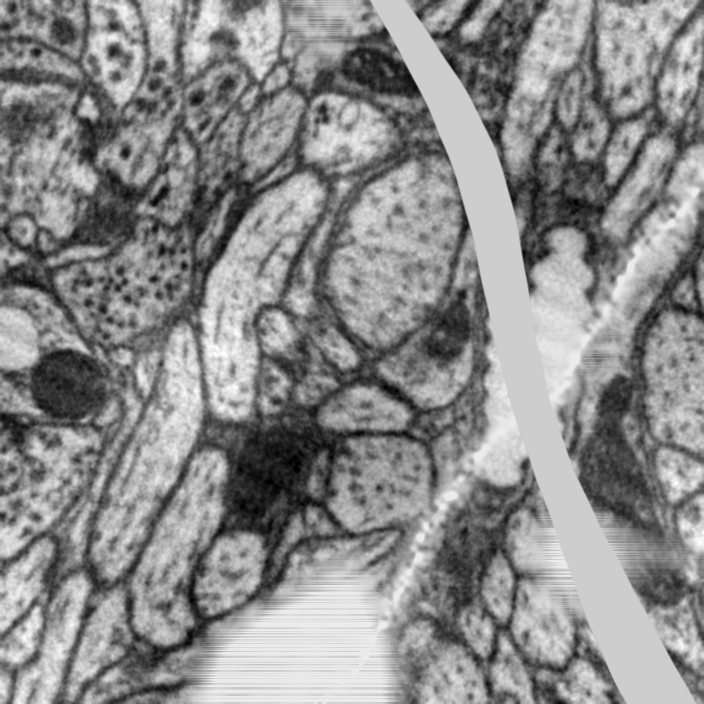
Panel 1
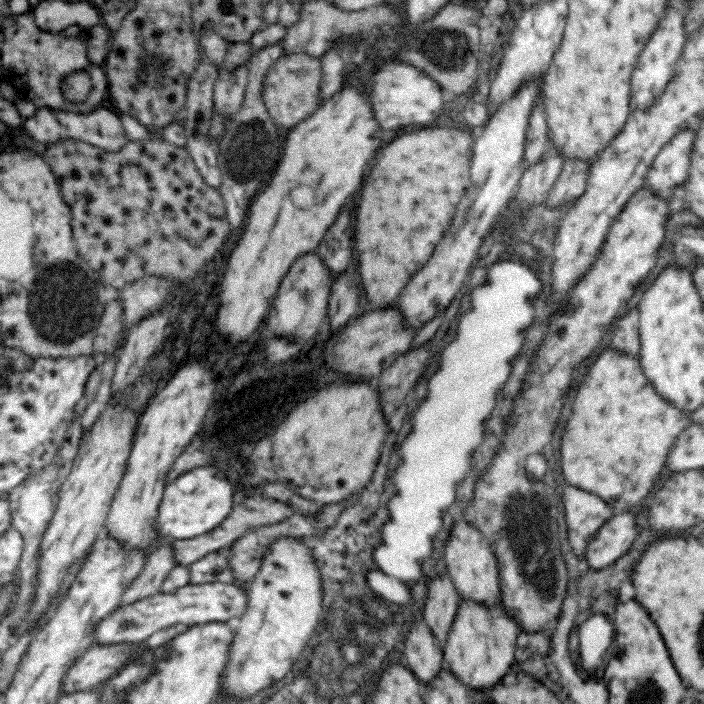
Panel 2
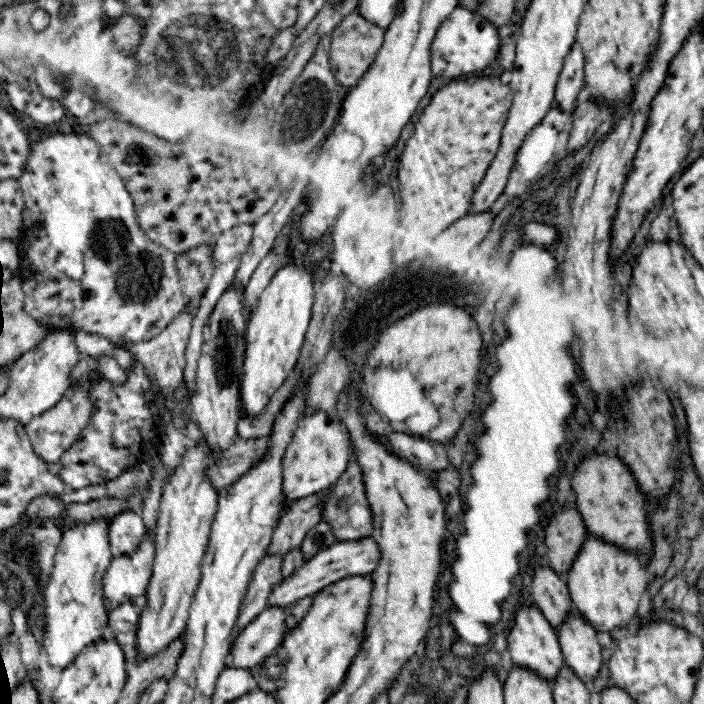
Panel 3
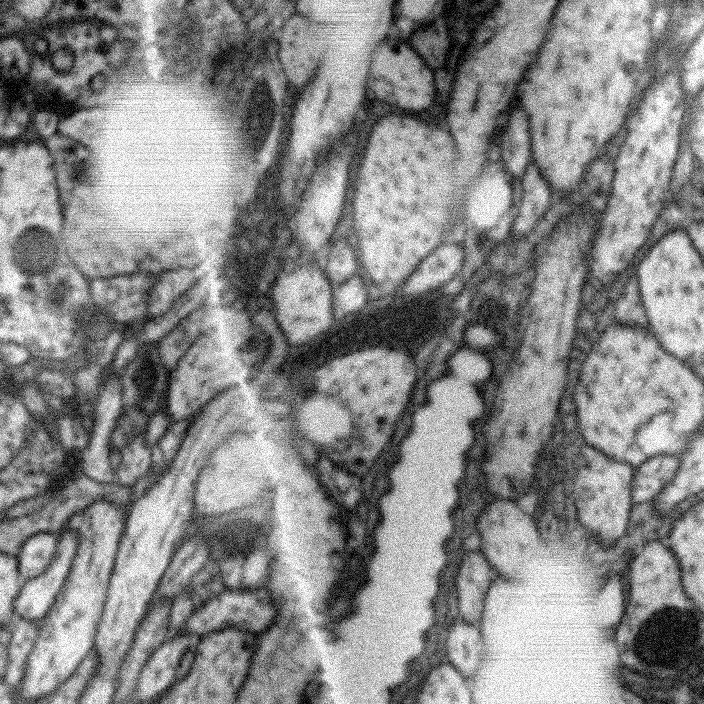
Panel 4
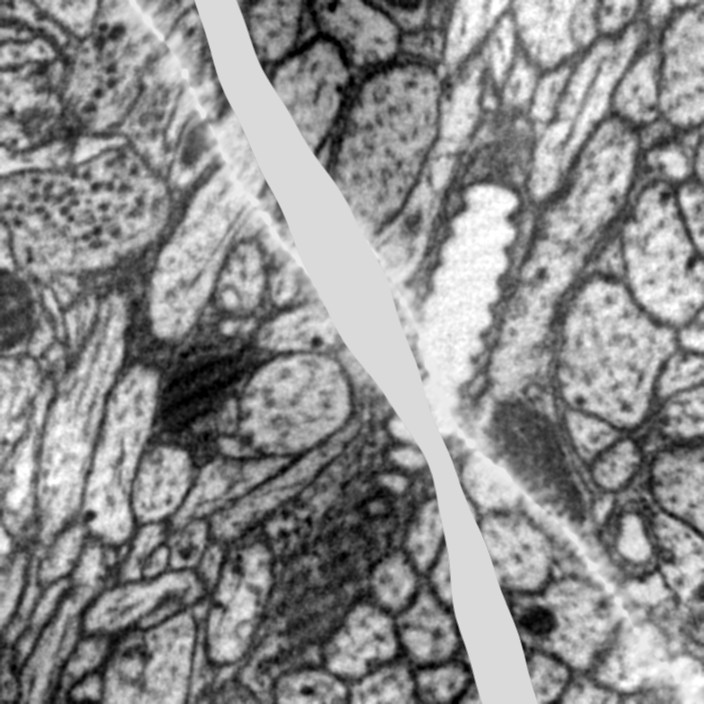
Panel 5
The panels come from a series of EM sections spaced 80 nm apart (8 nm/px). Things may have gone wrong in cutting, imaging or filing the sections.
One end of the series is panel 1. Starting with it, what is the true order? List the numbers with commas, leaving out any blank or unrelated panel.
1, 5, 2, 3, 4

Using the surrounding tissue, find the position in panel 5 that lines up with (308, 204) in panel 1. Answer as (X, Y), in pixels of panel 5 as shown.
(324, 88)

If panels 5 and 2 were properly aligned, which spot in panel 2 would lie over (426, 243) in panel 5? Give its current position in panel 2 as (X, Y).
(455, 289)

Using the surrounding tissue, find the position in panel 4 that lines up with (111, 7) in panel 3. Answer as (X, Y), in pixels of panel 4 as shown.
(105, 34)

